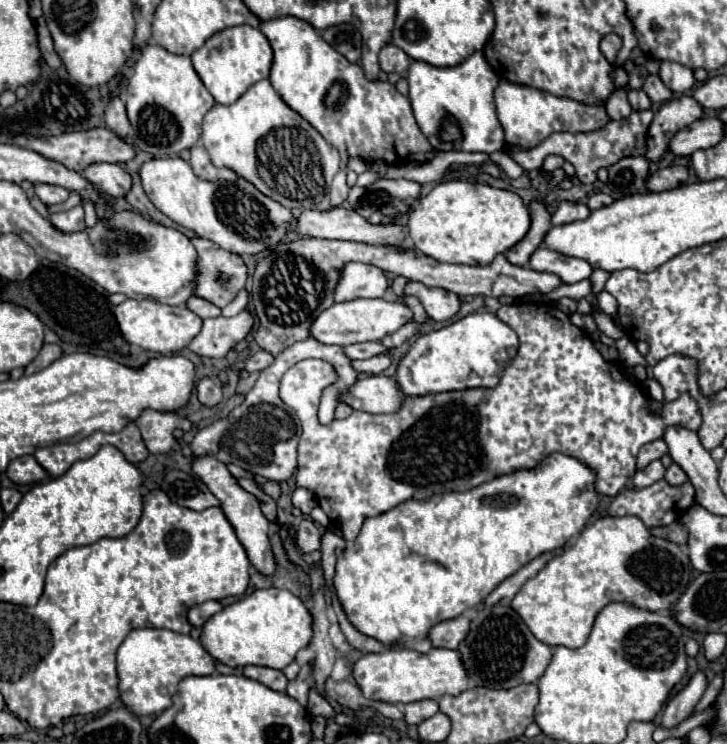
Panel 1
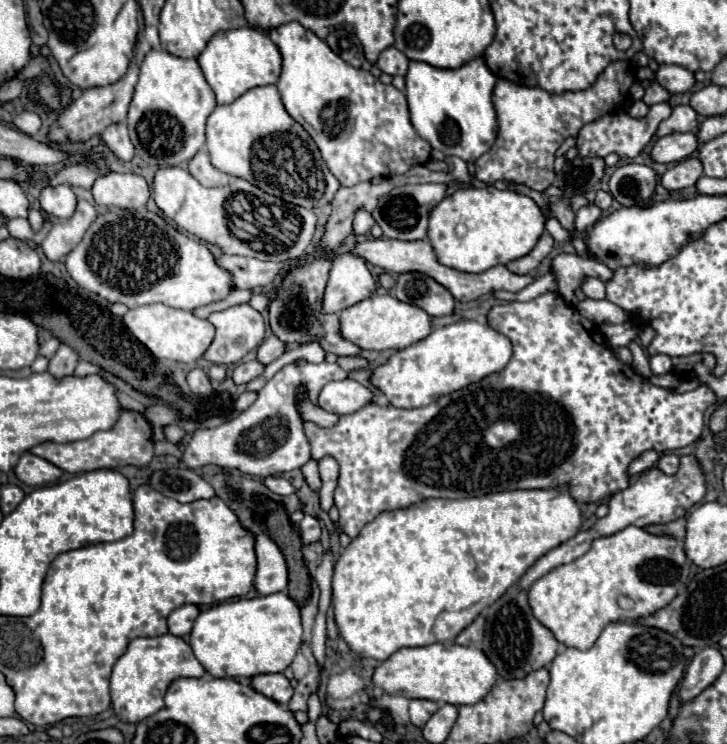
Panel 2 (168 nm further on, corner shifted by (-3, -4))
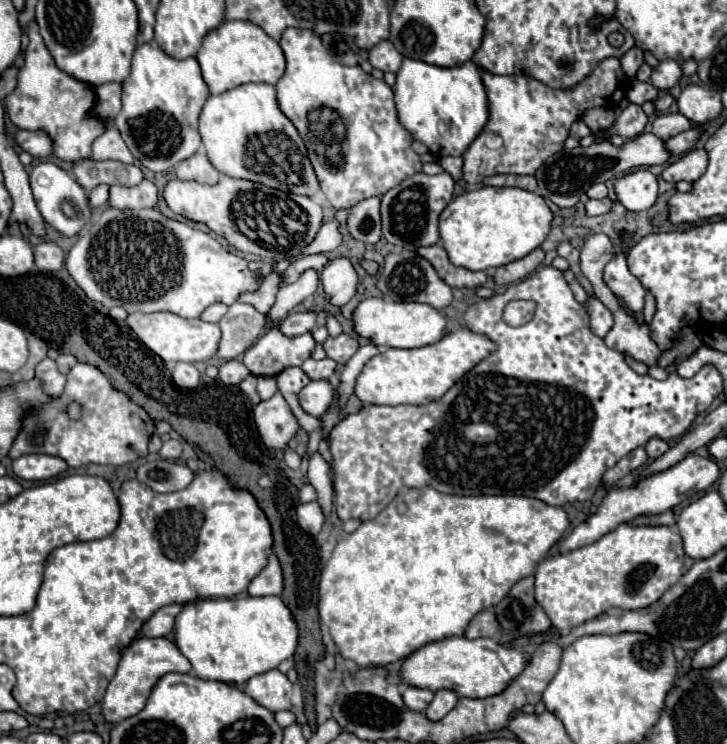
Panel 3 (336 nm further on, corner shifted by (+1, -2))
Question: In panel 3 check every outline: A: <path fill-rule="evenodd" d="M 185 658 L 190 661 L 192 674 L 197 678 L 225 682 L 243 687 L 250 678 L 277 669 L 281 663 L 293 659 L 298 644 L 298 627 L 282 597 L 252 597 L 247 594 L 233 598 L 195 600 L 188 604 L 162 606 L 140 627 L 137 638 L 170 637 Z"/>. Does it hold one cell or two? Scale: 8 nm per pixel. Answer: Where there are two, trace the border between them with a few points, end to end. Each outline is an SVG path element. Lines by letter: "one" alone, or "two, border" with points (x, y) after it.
A: two, border (182, 605), (173, 621), (171, 636)

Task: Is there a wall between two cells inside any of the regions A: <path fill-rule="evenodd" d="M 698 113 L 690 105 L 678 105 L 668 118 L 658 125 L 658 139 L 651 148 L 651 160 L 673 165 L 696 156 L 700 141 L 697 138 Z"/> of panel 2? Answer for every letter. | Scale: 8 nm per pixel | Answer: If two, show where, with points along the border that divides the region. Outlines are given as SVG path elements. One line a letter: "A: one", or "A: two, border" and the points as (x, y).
A: two, border (696, 132), (675, 132), (658, 138)

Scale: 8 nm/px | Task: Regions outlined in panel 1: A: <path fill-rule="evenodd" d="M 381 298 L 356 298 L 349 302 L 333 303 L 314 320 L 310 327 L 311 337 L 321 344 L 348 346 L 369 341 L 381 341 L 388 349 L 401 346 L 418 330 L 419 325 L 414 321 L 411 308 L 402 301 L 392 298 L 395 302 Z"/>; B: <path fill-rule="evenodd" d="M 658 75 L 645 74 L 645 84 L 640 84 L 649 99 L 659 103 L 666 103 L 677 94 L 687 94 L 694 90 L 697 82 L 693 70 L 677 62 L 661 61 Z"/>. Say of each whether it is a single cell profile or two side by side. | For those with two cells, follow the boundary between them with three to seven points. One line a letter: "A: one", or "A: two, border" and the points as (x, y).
A: two, border (413, 321), (408, 321), (393, 333), (388, 333), (380, 340)
B: two, border (658, 74), (660, 79), (676, 94)

